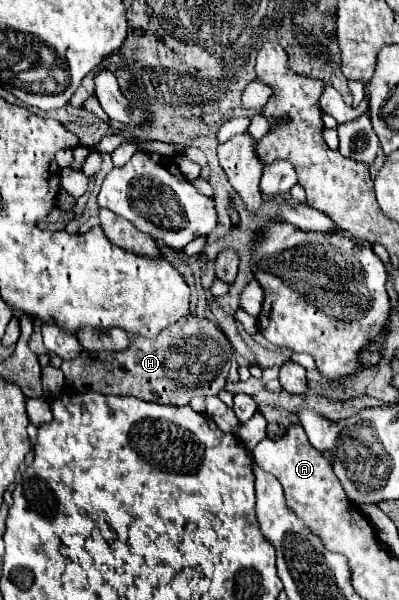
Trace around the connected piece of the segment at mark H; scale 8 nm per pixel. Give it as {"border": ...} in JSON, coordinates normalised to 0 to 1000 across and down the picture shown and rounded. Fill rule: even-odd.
{"border":[[[474,522],[454,528],[444,538],[409,548],[409,555],[398,555],[388,565],[368,565],[353,558],[323,558],[323,565],[328,572],[308,585],[288,585],[288,588],[258,585],[243,588],[243,595],[223,595],[223,588],[238,585],[213,585],[178,602],[158,602],[153,618],[163,622],[163,635],[198,655],[243,652],[258,658],[333,658],[343,665],[383,668],[398,675],[469,675],[489,658],[494,662],[544,658],[569,635],[574,608],[584,598],[584,578],[564,562],[564,555],[514,528],[494,528],[489,522]]]}

